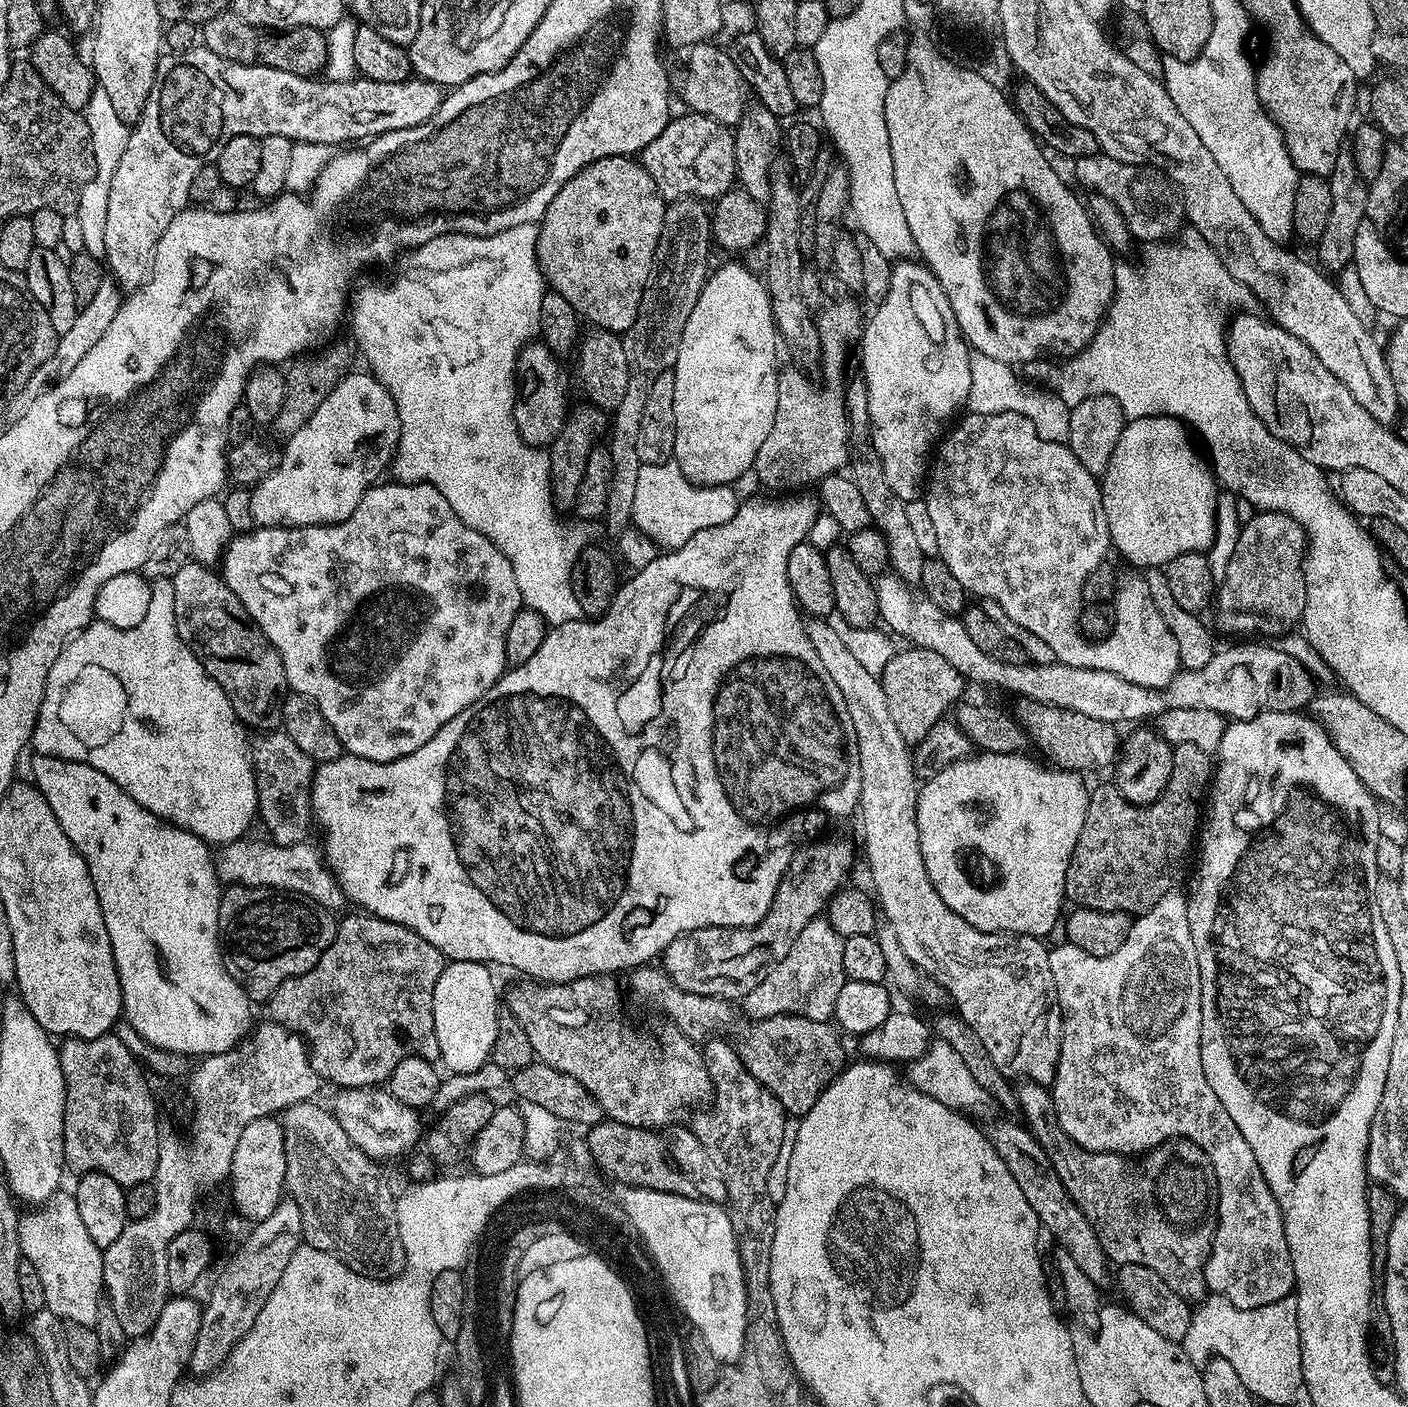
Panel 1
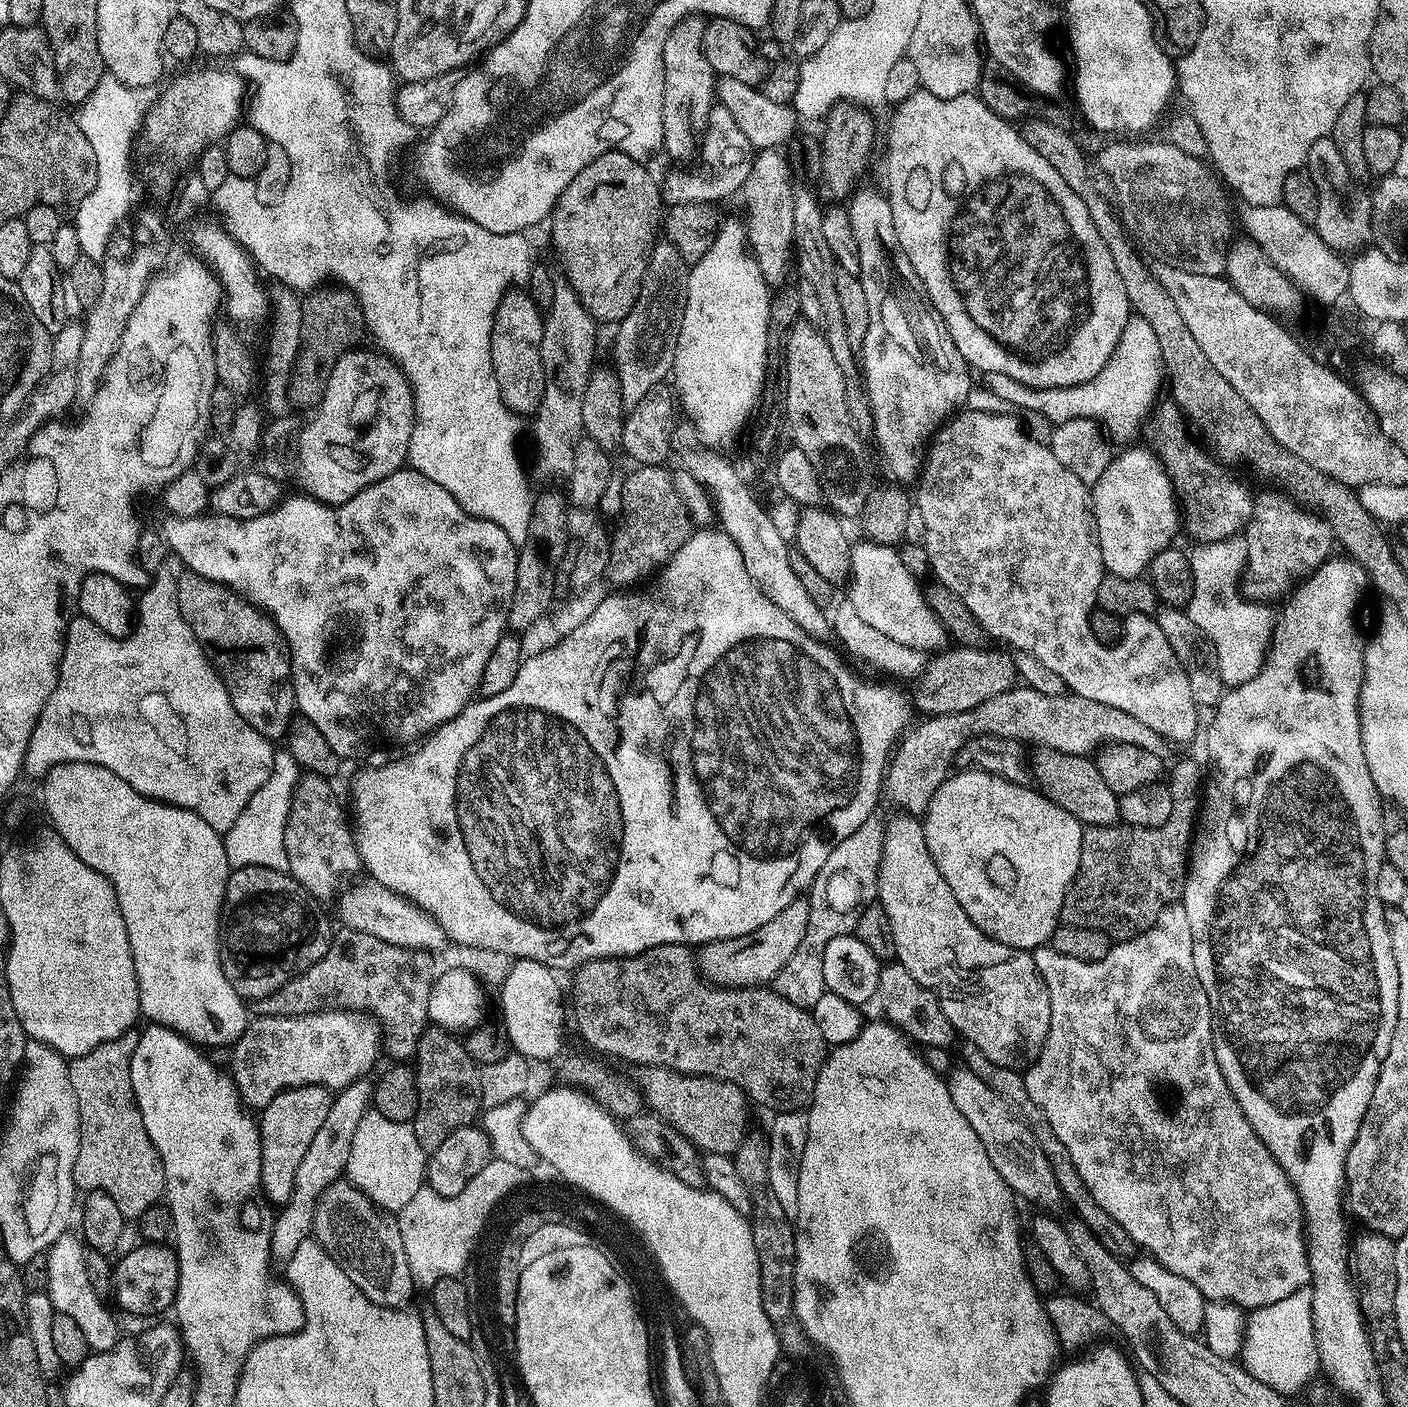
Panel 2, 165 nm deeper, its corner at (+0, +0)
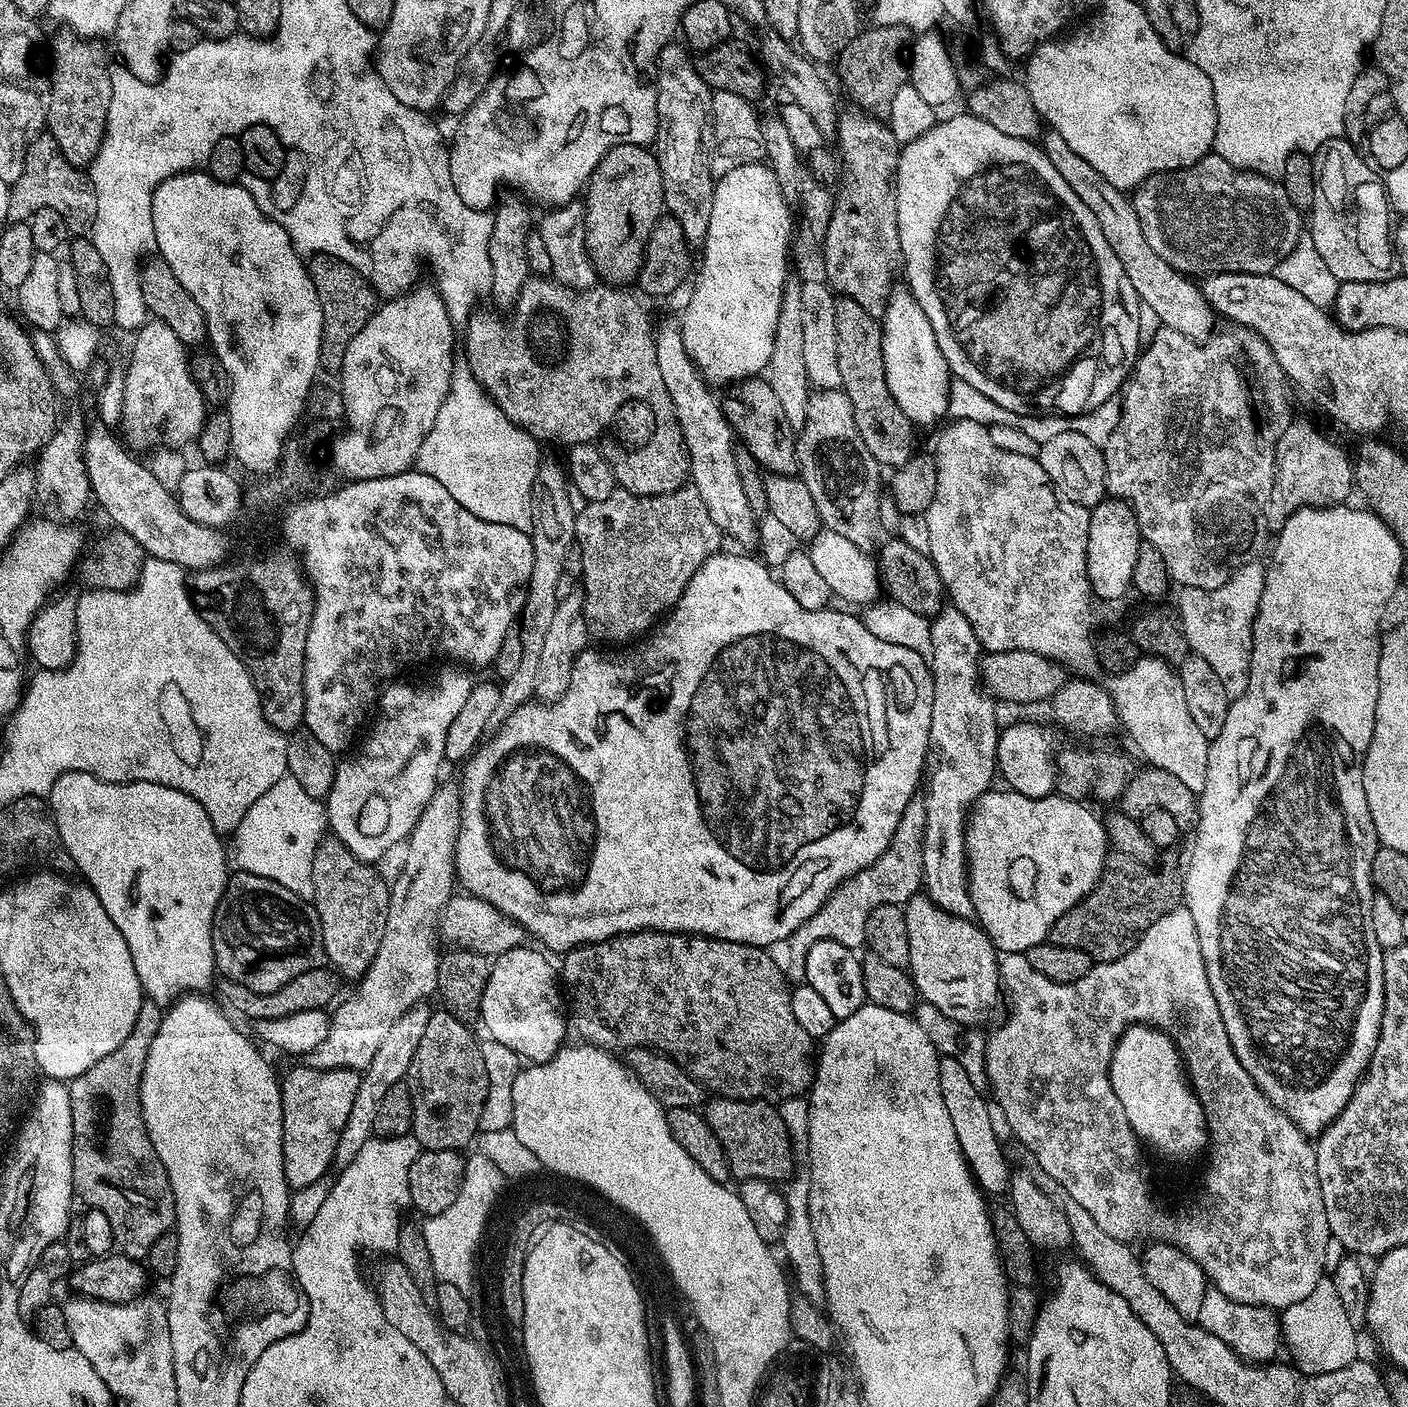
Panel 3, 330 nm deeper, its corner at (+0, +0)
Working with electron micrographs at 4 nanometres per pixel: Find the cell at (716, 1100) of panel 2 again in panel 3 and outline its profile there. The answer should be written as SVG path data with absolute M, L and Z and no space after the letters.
M716 1096L703 1105L702 1115L710 1130L714 1130L718 1142L722 1142L731 1175L737 1181L758 1178L769 1182L784 1182L793 1175L794 1145L775 1103L768 1100L732 1100L729 1096Z

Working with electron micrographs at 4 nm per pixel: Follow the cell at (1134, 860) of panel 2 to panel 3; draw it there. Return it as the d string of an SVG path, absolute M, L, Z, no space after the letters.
M1113 851L1104 864L1100 880L1092 887L1092 892L1082 897L1070 910L1066 910L1066 914L1062 914L1058 922L1054 922L1048 940L1060 946L1086 950L1096 962L1122 958L1122 954L1129 952L1140 941L1140 936L1146 934L1146 930L1150 930L1154 922L1158 922L1158 918L1177 908L1182 900L1181 885L1177 881L1175 884L1170 877L1155 872L1148 864L1151 863L1145 862L1141 857L1128 857L1124 853Z

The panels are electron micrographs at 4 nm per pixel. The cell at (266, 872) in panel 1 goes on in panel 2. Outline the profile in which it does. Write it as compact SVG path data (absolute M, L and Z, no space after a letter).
M371 878L365 881L365 884L360 885L357 892L344 904L343 927L353 928L362 934L374 934L374 938L382 938L382 942L423 950L428 954L439 953L444 948L445 929L433 913L420 908L413 900L400 896Z

